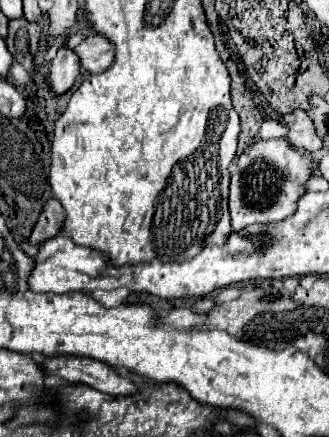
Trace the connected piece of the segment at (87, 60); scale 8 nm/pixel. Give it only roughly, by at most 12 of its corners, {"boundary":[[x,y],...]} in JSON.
{"boundary":[[100,34],[72,50],[90,74],[114,62],[114,46]]}

